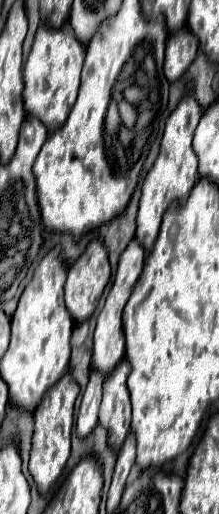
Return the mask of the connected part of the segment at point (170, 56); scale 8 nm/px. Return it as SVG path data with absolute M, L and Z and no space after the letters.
M183 28L169 36L165 52L165 76L169 82L177 82L199 52L199 40L189 28Z

